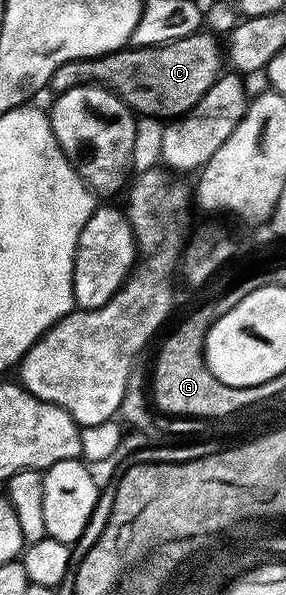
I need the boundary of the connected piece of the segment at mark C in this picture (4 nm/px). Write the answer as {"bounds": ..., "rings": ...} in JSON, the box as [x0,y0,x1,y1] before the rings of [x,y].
{"bounds":[47,31,225,119],"rings":[[[198,31],[165,45],[126,47],[101,57],[72,60],[55,69],[47,87],[56,95],[72,87],[100,84],[116,93],[138,116],[176,119],[192,110],[221,75],[225,55],[217,40],[212,32]]]}

